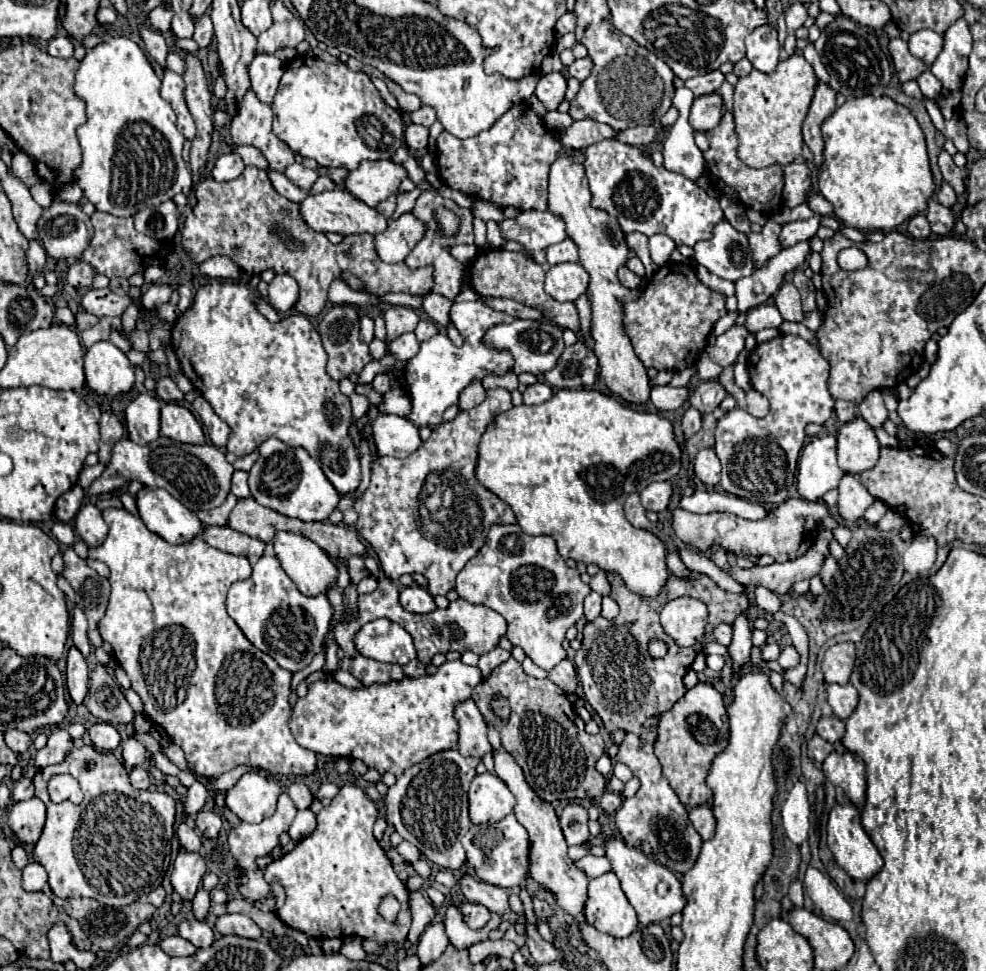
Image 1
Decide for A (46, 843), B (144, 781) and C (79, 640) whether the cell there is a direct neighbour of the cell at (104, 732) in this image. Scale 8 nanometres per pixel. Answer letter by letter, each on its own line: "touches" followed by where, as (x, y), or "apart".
A: touches (103, 750)
B: apart
C: apart

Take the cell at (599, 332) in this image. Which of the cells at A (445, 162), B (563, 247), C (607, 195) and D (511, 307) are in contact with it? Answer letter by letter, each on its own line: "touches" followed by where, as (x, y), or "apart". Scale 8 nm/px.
A: touches (549, 171)
B: touches (576, 247)
C: touches (597, 207)
D: apart

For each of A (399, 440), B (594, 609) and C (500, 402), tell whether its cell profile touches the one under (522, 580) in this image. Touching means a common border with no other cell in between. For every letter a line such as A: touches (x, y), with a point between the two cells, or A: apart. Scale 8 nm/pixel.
A: apart
B: touches (583, 605)
C: touches (479, 549)

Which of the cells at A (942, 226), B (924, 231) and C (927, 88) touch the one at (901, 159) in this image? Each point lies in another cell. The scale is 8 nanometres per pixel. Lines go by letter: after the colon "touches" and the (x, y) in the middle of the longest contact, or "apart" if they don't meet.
A: touches (927, 204)
B: touches (914, 215)
C: apart

